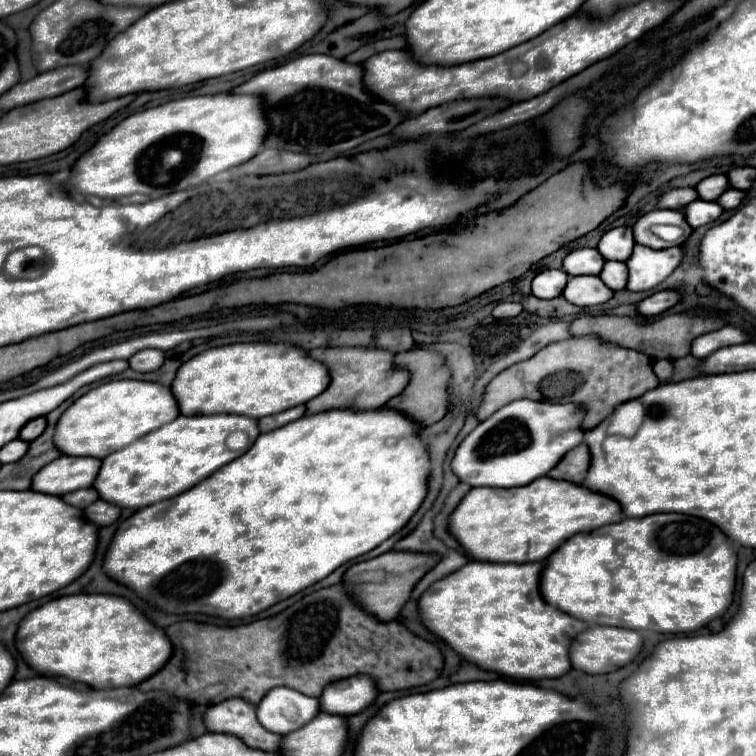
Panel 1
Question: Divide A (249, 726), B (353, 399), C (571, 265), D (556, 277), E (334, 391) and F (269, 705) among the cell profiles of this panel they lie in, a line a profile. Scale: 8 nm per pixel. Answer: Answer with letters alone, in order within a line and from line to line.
A
B E
C
D
F

